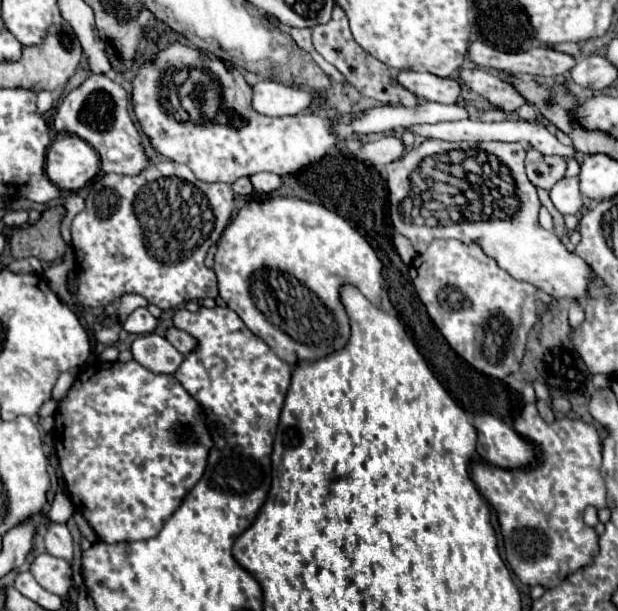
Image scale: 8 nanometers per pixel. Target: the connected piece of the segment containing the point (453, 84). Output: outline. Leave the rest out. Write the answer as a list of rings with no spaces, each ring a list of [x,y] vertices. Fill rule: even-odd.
[[[400,71],[394,81],[414,93],[422,101],[438,101],[438,103],[456,103],[460,97],[460,83],[450,77],[436,77],[432,73],[418,71]]]

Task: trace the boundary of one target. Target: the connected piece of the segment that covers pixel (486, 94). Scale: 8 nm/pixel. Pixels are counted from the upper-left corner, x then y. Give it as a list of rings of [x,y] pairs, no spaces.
[[[460,67],[456,71],[456,79],[462,81],[470,91],[478,93],[486,101],[490,101],[494,107],[514,113],[518,107],[526,103],[526,99],[516,91],[516,87],[496,73],[484,71],[484,69],[464,69]]]

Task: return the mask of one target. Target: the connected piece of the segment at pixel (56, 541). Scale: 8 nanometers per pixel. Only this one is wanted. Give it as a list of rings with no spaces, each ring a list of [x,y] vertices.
[[[50,523],[48,531],[46,531],[46,551],[54,557],[72,561],[74,549],[72,549],[72,535],[68,531],[66,525],[58,525],[58,523]]]

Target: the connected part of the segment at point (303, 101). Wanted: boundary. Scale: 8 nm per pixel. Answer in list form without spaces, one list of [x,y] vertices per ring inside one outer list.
[[[264,79],[254,87],[252,105],[266,117],[294,117],[308,109],[314,101],[312,93],[302,87],[282,85],[272,79]]]

